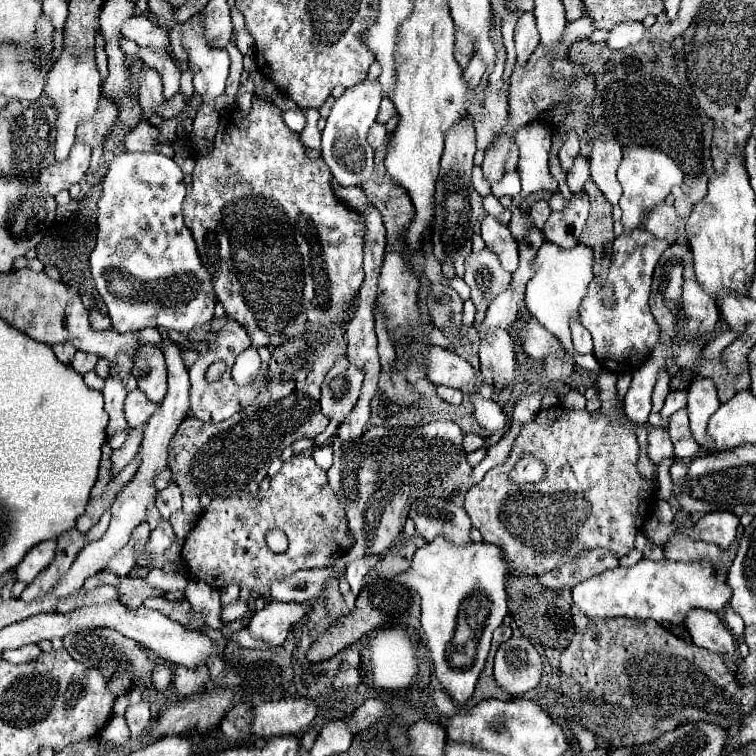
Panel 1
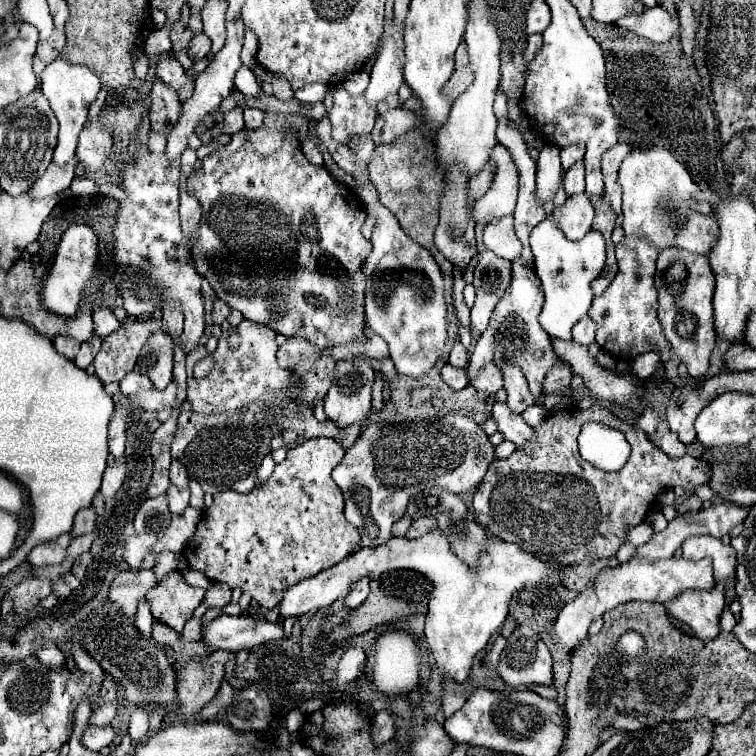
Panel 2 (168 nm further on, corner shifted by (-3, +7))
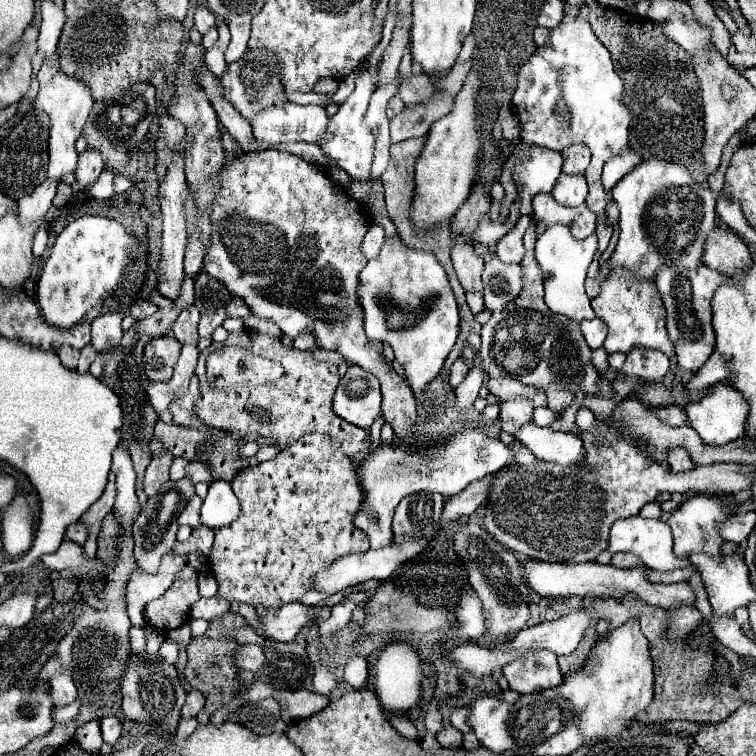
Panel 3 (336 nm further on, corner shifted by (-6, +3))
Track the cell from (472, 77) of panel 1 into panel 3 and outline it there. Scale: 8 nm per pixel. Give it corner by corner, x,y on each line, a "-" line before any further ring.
435,92
429,102
405,108
399,116
391,120
391,142
397,144
407,138
425,136
439,116
445,116
451,110
453,96
445,92

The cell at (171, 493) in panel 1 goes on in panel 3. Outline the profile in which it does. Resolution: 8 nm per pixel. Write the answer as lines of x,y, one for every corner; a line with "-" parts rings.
193,496
193,498
185,504
185,508
181,510
177,522
179,522
179,524
185,524
185,526
189,526
189,528
199,528
199,526
201,526
201,520
199,520
201,502
203,502
203,500
201,500
199,496

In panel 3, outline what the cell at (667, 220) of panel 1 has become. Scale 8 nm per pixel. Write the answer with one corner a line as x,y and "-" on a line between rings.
715,228
707,238
703,262
727,276
743,276
743,272
753,264
747,244
737,234
725,232
723,228

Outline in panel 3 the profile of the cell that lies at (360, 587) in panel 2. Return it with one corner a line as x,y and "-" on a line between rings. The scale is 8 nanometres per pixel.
343,600
343,602
335,604
335,606
331,608
331,616
319,626
319,632
321,632
321,634
335,634
335,632
339,632
341,628
345,628
345,626
349,624
349,620
351,620
353,608
355,608
355,604
351,604
349,600

